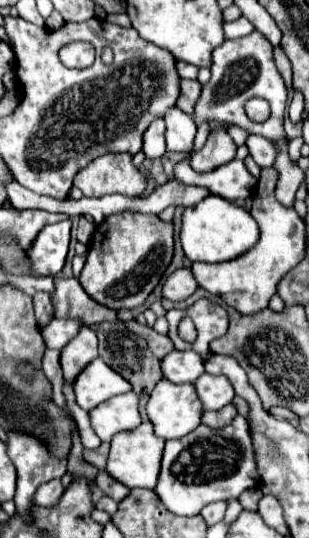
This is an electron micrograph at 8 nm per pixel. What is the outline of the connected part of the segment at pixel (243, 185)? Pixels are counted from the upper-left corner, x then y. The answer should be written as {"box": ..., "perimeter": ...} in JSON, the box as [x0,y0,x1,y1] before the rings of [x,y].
{"box":[175,159,255,199],"perimeter":[[[183,159],[175,165],[175,179],[179,175],[179,181],[185,185],[201,186],[209,189],[213,195],[219,195],[223,199],[245,199],[255,189],[255,179],[247,171],[243,161],[229,161],[215,171],[209,173],[197,173],[193,171],[190,160]]]}

